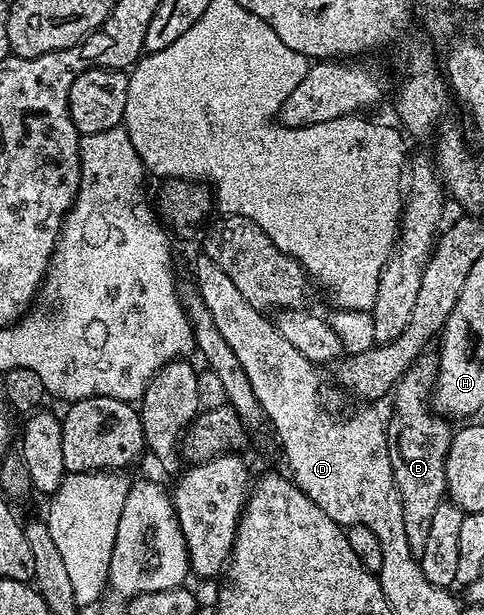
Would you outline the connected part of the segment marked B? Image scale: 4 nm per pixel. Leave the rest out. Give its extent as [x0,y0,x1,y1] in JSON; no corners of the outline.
[385,352,452,556]

